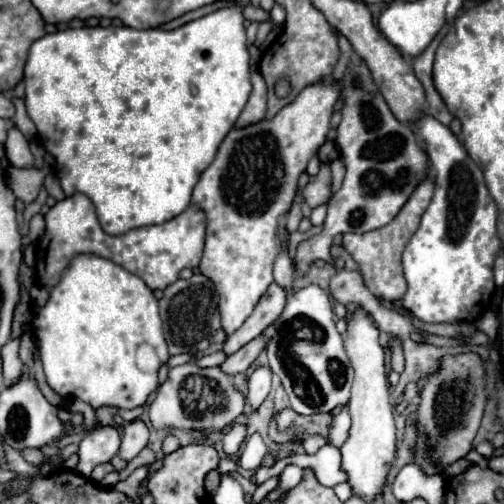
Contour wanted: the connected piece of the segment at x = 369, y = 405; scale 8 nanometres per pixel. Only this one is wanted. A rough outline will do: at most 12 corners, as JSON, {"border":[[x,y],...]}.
{"border":[[364,309],[344,335],[352,495],[374,503],[396,453],[384,349]]}

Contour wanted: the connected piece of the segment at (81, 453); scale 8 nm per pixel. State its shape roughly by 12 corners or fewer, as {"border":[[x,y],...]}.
{"border":[[96,427],[78,447],[76,473],[90,477],[96,465],[112,461],[120,435]]}

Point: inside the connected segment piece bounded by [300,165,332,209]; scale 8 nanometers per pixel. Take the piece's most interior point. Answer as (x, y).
(317, 192)

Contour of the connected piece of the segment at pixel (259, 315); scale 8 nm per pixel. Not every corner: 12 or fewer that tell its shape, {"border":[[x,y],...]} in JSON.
{"border":[[272,283],[254,313],[232,337],[224,353],[232,355],[280,317],[286,289]]}

